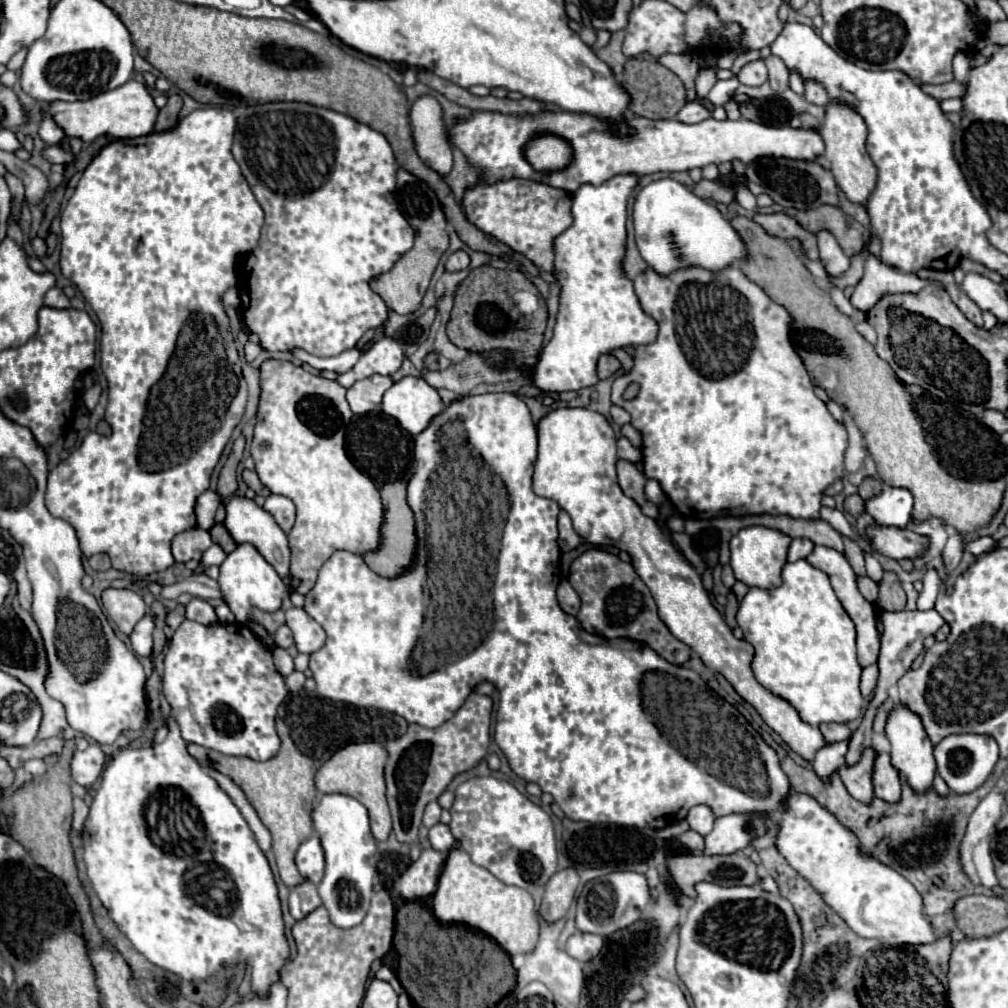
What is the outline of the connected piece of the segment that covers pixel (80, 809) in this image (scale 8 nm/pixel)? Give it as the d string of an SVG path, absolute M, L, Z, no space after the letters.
M74 798L74 822L72 822L72 828L76 832L82 832L82 826L86 822L86 814L88 814L88 806L82 798Z

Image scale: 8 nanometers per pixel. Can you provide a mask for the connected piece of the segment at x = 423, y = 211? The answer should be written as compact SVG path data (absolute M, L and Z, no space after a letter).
M400 168L396 174L398 182L396 182L396 202L400 212L404 214L404 218L410 222L410 226L416 232L416 242L414 246L392 266L390 272L376 276L376 280L370 282L370 288L382 296L382 300L386 302L386 306L398 314L412 314L420 308L422 298L424 298L424 290L426 290L426 280L432 278L440 256L446 252L448 248L448 234L446 234L446 218L442 212L442 206L434 194L434 190L418 180L414 174L410 174L408 170Z

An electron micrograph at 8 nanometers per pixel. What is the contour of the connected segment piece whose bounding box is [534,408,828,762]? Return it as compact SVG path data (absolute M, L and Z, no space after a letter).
M554 408L546 416L540 418L536 428L538 428L538 460L534 466L534 494L556 500L558 506L570 514L570 518L574 522L574 530L586 542L596 544L596 546L616 546L618 550L628 552L636 574L650 588L650 592L658 604L658 614L660 614L662 622L668 626L668 630L678 640L686 642L702 658L702 662L708 668L712 668L714 672L720 672L734 686L734 690L748 704L752 704L756 708L756 712L762 716L762 720L788 744L790 750L800 754L804 760L812 762L816 752L828 744L822 738L820 728L802 722L800 714L794 710L794 706L790 706L790 702L772 694L754 678L754 672L752 672L754 648L746 640L738 640L732 634L732 630L728 628L728 624L724 622L720 612L712 606L710 596L708 596L706 588L702 586L700 574L682 556L682 552L672 544L672 540L662 532L662 528L656 524L656 520L644 516L640 506L620 490L618 480L616 480L616 462L618 462L616 436L614 436L614 430L608 424L608 420L602 414L586 410L586 408Z

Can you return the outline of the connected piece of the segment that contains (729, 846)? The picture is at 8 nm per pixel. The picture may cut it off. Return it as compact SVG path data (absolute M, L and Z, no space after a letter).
M726 814L716 818L714 830L706 836L704 854L736 854L770 828L766 814Z

